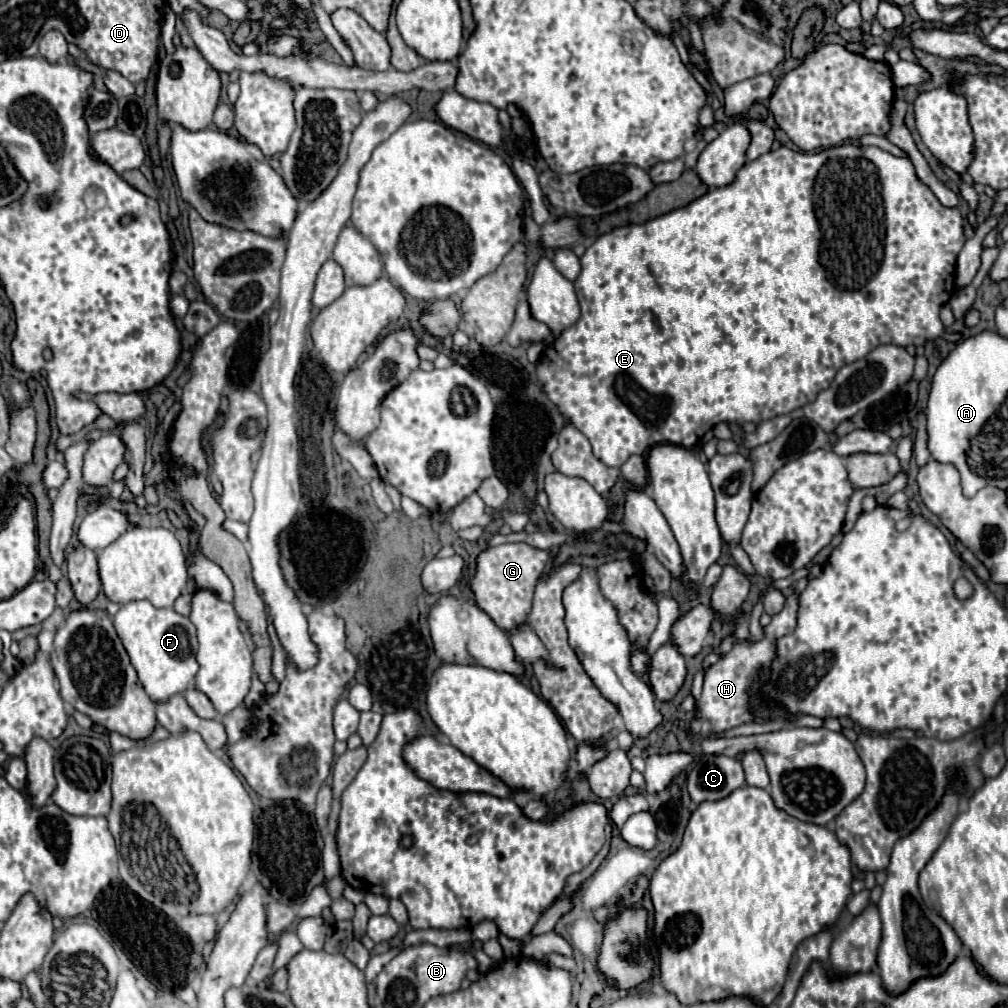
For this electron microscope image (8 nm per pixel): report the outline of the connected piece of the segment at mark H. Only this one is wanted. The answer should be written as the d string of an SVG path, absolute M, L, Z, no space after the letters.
M793 593L787 597L787 603L781 613L773 615L773 621L765 627L765 639L759 643L749 643L749 641L737 641L735 647L713 667L707 669L705 673L705 683L703 683L703 695L701 695L701 719L709 721L711 731L727 731L733 727L739 727L743 723L753 721L753 715L749 713L747 707L747 689L753 683L755 671L759 667L769 667L769 663L775 657L775 639L791 633L797 625L797 609L799 609L799 595Z

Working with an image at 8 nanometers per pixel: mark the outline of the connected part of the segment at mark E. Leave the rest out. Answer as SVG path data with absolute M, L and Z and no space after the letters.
M779 147L771 153L765 153L761 155L759 159L747 163L741 167L741 171L737 173L735 181L725 185L725 187L717 187L717 189L711 189L709 193L705 193L703 197L695 199L693 203L681 207L681 209L675 209L675 211L669 211L661 217L655 217L643 225L625 225L625 227L617 227L605 235L601 235L591 247L587 247L585 255L581 257L581 273L579 277L575 279L575 291L577 291L577 299L579 299L579 305L581 305L581 317L575 325L571 325L569 329L565 329L559 339L549 345L543 353L543 357L539 359L537 363L537 377L543 385L543 391L547 393L549 401L559 409L561 417L567 419L571 425L575 425L591 443L593 447L593 455L597 459L601 459L605 465L609 467L621 467L631 455L647 455L655 445L659 443L673 443L673 445L681 445L681 447L695 447L699 443L699 439L709 431L713 429L715 425L719 423L729 423L729 425L743 425L747 421L753 421L753 423L761 423L761 421L767 421L767 419L773 419L777 415L787 415L807 403L813 403L813 399L825 389L829 387L829 383L835 379L837 371L857 359L863 359L869 351L873 351L875 347L883 345L883 343L893 343L893 345L899 345L899 347L907 347L907 345L923 345L927 339L935 339L935 337L941 337L945 333L945 327L939 319L939 309L953 297L955 293L955 261L957 261L957 255L965 243L965 233L963 233L963 217L959 213L959 209L949 209L949 207L943 207L939 203L939 199L933 195L933 191L917 177L915 173L915 167L913 163L907 159L907 157L895 157L879 147L861 147L863 153L861 157L857 159L839 159L839 147L831 147L831 149L825 149L825 151L819 151L819 153L801 153L801 151L793 151L793 149L787 149L787 147Z

